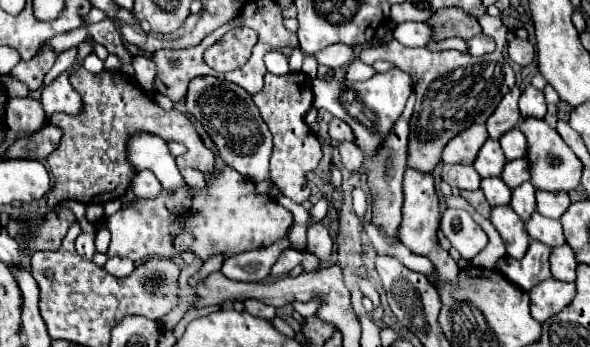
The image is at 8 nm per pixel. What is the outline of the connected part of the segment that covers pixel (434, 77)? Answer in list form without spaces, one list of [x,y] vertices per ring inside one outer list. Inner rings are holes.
[[[490,16],[490,34],[494,34],[498,48],[496,52],[482,58],[464,56],[456,50],[446,50],[438,54],[430,52],[426,46],[406,48],[396,40],[390,40],[388,44],[368,46],[358,54],[358,58],[364,64],[374,64],[376,60],[388,60],[396,68],[412,76],[416,106],[410,118],[408,168],[416,168],[418,172],[432,172],[434,166],[440,162],[442,148],[448,144],[448,140],[476,122],[484,124],[488,116],[496,110],[496,104],[500,104],[504,94],[514,86],[516,82],[514,72],[502,56],[508,28],[502,24],[498,16]]]

